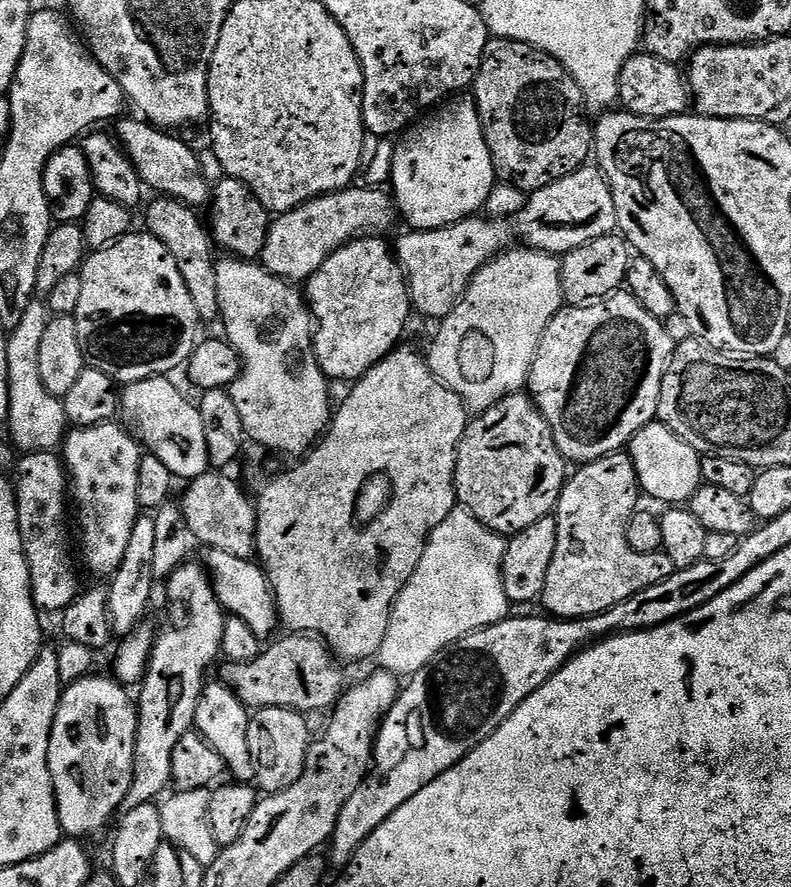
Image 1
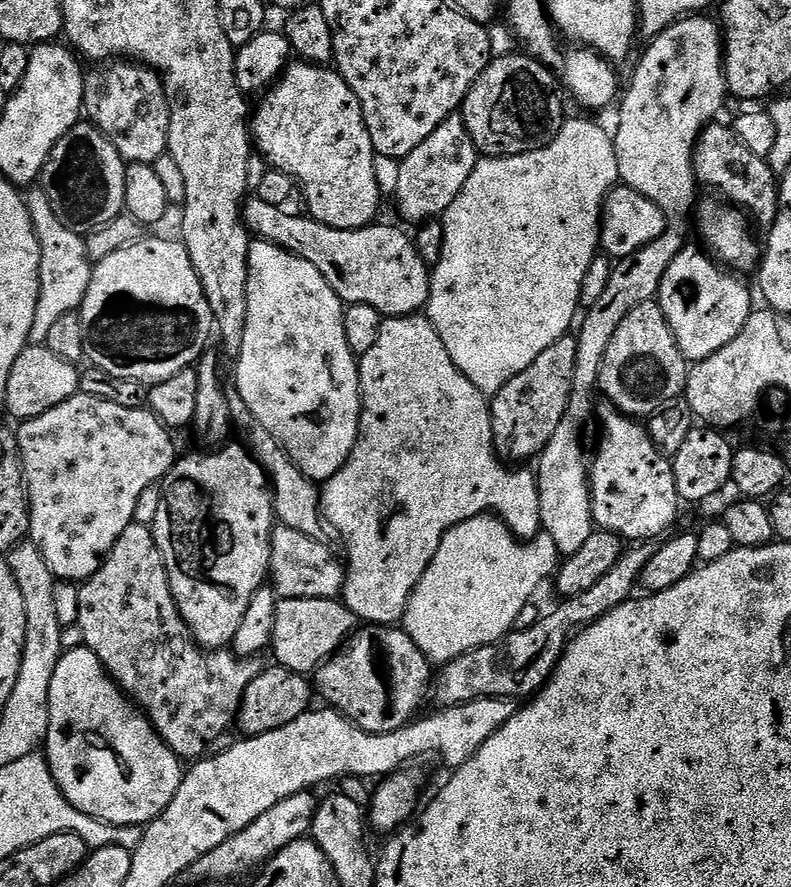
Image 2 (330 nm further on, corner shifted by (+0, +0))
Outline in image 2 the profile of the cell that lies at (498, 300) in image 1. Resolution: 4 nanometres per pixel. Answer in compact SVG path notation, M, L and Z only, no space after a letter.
M565 119L562 130L545 148L539 148L526 154L517 156L497 156L495 158L477 159L474 174L466 178L466 186L462 186L462 194L454 198L452 205L445 210L442 223L444 223L444 241L440 244L440 261L431 269L432 281L430 294L426 305L428 321L434 326L438 338L442 338L442 346L446 346L446 354L454 362L454 366L479 392L495 394L510 382L522 370L526 370L542 354L542 350L554 346L564 336L569 335L568 328L577 323L578 312L581 307L580 283L586 278L586 270L590 270L590 262L595 260L601 251L600 246L600 217L604 215L604 202L608 193L617 187L620 180L618 158L616 157L616 142L611 131L608 132L600 124L592 120Z

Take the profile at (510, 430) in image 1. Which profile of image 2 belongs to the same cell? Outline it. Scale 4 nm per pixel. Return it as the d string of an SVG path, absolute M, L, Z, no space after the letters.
M575 335L564 336L554 346L542 350L542 354L522 374L510 378L502 390L491 397L492 437L497 456L508 462L528 462L540 453L554 438L558 422L562 422L570 398L574 362L578 358L578 342Z

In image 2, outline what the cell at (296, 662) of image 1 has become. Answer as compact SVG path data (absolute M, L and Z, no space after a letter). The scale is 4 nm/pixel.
M360 626L349 636L348 640L333 656L325 660L324 665L315 673L314 688L324 699L327 707L347 716L352 723L362 730L378 734L393 732L405 728L417 719L424 699L430 696L430 689L434 684L434 665L422 650L400 626Z

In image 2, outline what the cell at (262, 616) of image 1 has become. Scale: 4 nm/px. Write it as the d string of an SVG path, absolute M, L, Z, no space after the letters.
M286 598L277 599L274 610L274 638L271 651L276 652L275 663L281 668L311 677L333 656L356 631L355 614L339 599Z

